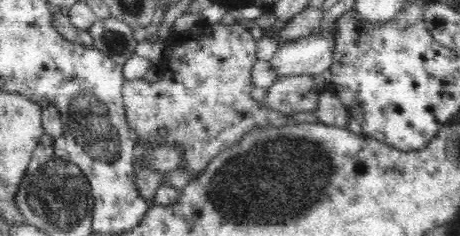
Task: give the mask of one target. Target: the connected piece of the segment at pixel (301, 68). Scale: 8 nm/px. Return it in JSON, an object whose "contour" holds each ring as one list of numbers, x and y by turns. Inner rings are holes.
{"contour":[[317,30,308,38,294,42,280,43,276,53,270,59,270,65,277,76,326,75,332,67,334,55,334,30]]}

